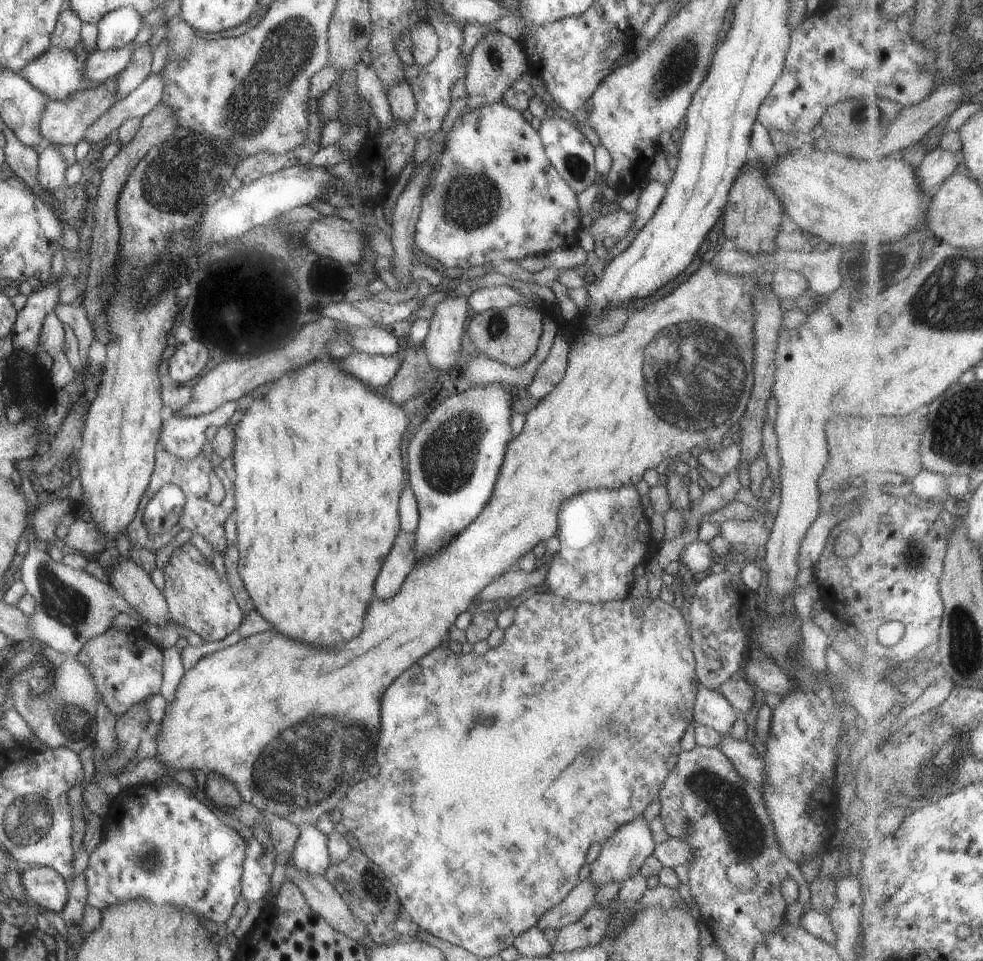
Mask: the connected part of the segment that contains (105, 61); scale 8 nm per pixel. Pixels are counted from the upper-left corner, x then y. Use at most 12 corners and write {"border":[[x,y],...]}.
{"border":[[128,45],[95,49],[83,76],[102,83],[122,72],[133,50]]}

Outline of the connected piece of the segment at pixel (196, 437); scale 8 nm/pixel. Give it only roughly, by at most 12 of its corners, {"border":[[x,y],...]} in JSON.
{"border":[[236,401],[197,416],[166,412],[158,434],[164,451],[191,460],[209,426],[225,425]]}

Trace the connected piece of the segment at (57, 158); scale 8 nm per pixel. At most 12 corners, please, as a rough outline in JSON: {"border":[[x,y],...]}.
{"border":[[43,145],[37,160],[39,186],[54,193],[67,167],[57,145]]}

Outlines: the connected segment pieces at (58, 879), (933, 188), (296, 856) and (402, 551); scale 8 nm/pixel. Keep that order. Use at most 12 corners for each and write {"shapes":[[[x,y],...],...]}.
{"shapes":[[[49,867],[19,869],[27,899],[59,914],[67,898],[62,876]],[[931,150],[916,170],[933,197],[945,179],[963,170],[961,155]],[[297,828],[294,869],[323,875],[331,864],[328,835]],[[399,531],[375,580],[375,598],[399,590],[416,561],[414,533]]]}

